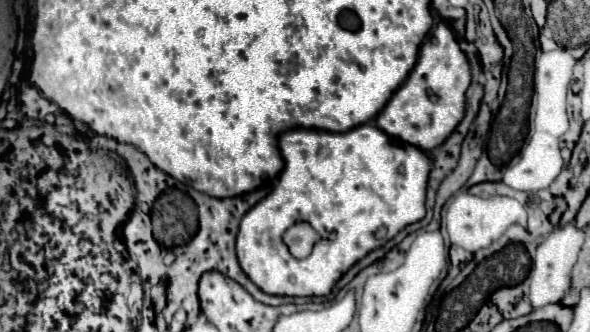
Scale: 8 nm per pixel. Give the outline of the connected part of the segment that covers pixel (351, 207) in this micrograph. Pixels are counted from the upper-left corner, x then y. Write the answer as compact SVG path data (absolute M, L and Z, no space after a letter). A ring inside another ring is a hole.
M364 124L352 128L348 132L332 134L320 130L287 130L280 135L280 152L284 158L284 170L278 178L278 184L272 192L278 192L278 230L274 230L274 214L266 210L266 200L260 200L240 222L240 230L236 236L236 254L240 268L250 276L250 280L266 294L276 296L326 296L330 294L336 280L360 258L364 258L370 250L384 246L390 238L394 238L404 226L418 222L424 218L426 208L426 180L430 172L428 156L410 144L398 142L378 130L372 124ZM306 220L320 234L322 230L334 230L330 236L320 236L314 244L314 250L308 258L296 260L290 256L286 246L282 244L282 234L292 224ZM376 232L384 232L384 236L376 238Z

